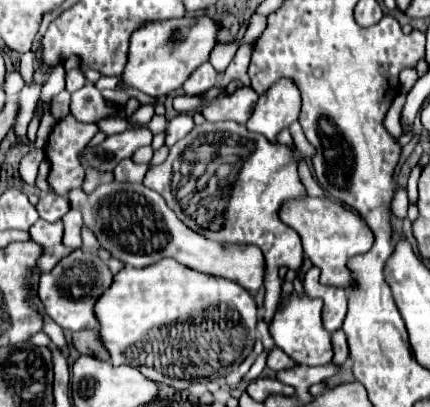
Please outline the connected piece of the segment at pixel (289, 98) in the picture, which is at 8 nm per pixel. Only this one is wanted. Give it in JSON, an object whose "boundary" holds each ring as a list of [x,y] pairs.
{"boundary":[[[283,78],[259,96],[259,102],[245,128],[263,134],[269,142],[277,142],[277,134],[299,118],[299,110],[299,90],[291,80]]]}

